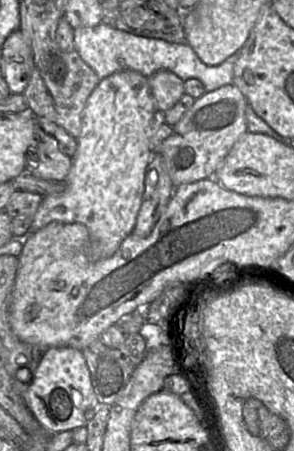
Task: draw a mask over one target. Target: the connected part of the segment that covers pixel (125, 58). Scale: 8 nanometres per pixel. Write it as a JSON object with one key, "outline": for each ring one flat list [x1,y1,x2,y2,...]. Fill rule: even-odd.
{"outline":[[103,22,93,27,76,28,73,37,74,49,100,79,123,69,137,71,146,77,160,70,168,70,175,73,183,81,190,78,200,80,206,92,232,84,234,64,239,57,239,51,237,51,221,64,209,66,201,61,188,43,171,43,161,39,137,36,113,28]]}

